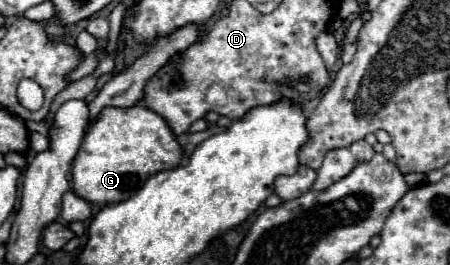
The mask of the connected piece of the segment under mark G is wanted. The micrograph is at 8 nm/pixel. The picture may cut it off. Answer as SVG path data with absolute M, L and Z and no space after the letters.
M142 105L126 109L106 107L84 131L82 145L72 161L72 191L90 203L116 203L132 197L152 173L172 169L182 159L178 145L168 123Z

